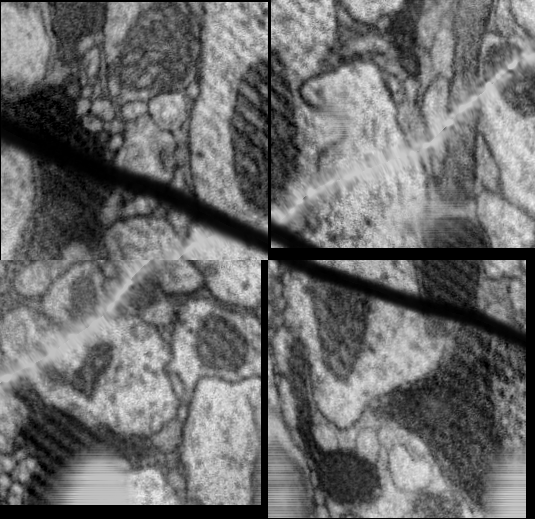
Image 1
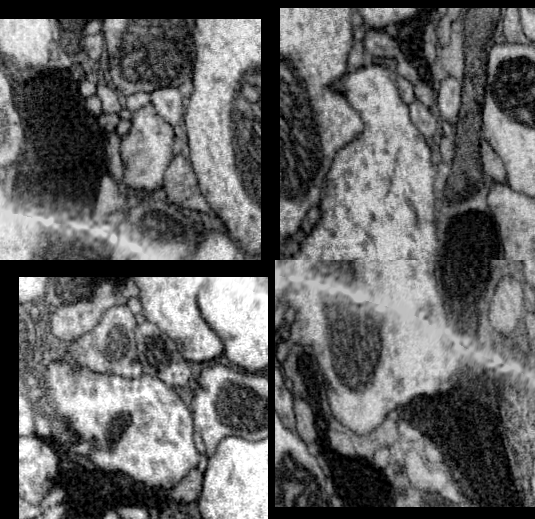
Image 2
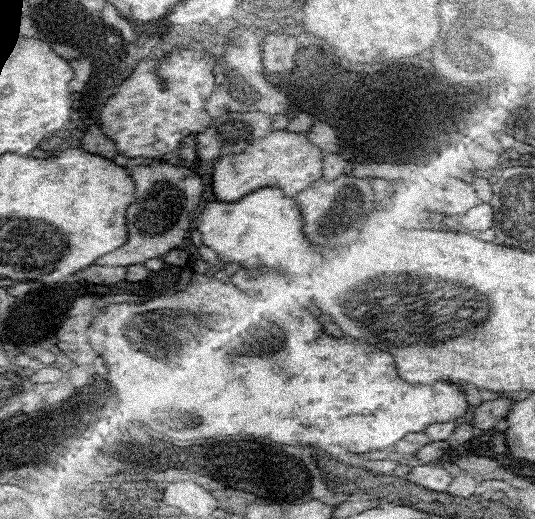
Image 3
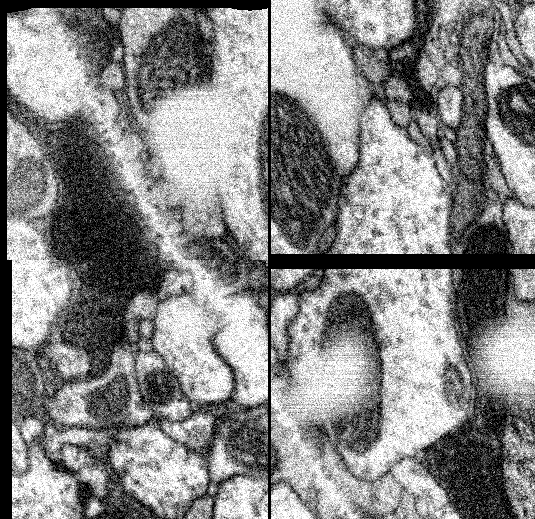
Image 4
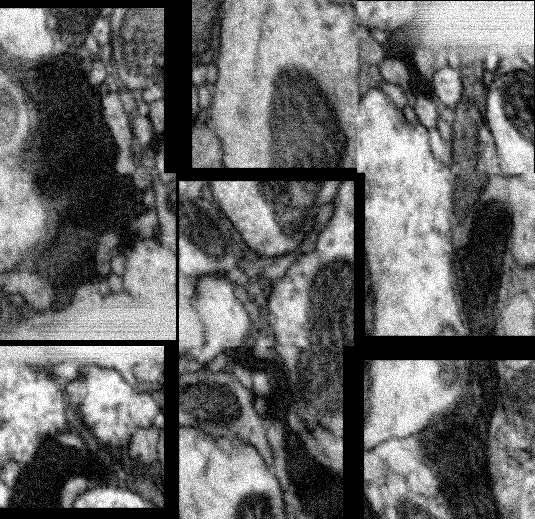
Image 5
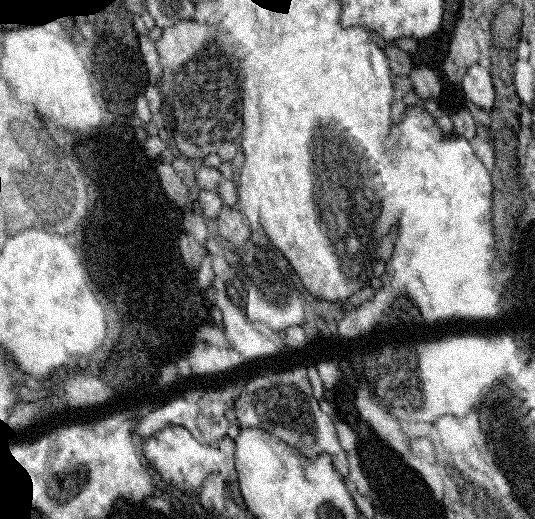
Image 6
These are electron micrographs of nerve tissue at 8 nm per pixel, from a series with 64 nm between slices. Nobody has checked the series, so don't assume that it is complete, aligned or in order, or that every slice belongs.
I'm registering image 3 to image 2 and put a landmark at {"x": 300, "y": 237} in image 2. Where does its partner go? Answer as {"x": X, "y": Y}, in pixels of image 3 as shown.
{"x": 313, "y": 302}

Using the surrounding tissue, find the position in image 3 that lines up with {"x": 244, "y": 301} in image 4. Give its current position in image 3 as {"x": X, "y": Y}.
{"x": 286, "y": 242}

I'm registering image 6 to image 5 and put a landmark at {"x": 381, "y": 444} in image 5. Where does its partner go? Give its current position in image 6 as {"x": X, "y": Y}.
{"x": 432, "y": 419}

